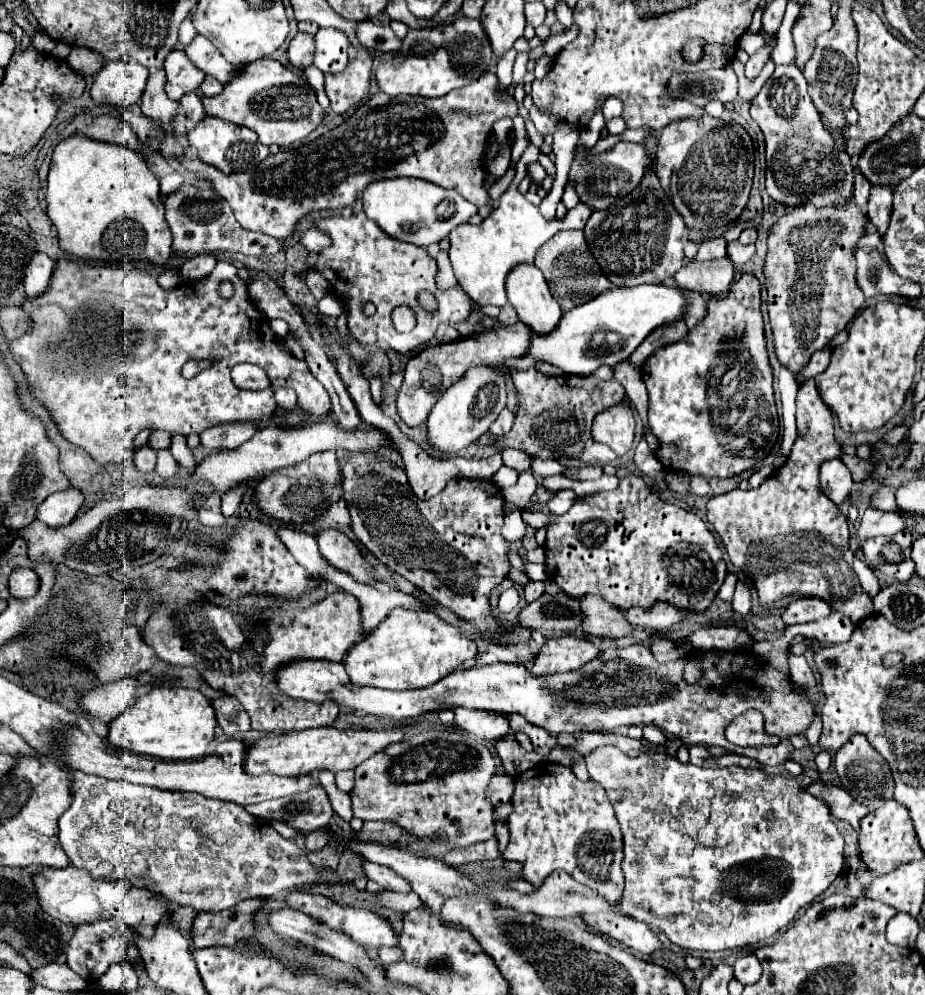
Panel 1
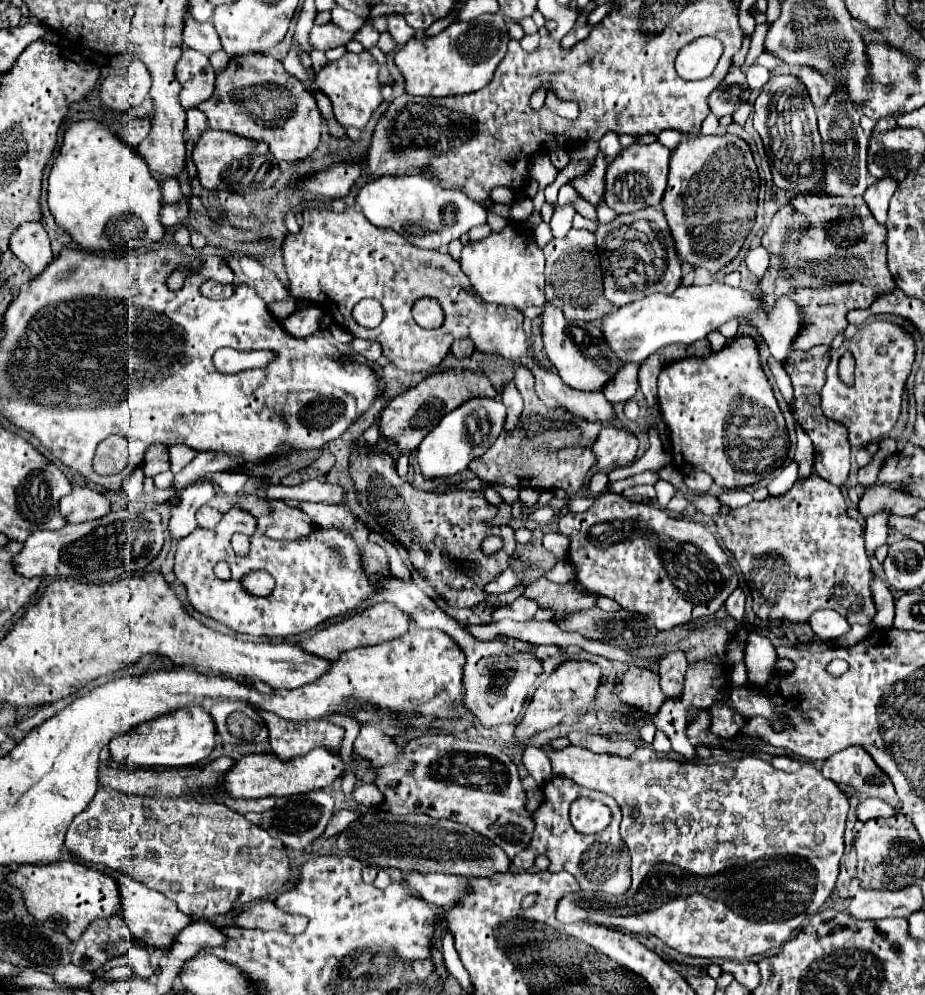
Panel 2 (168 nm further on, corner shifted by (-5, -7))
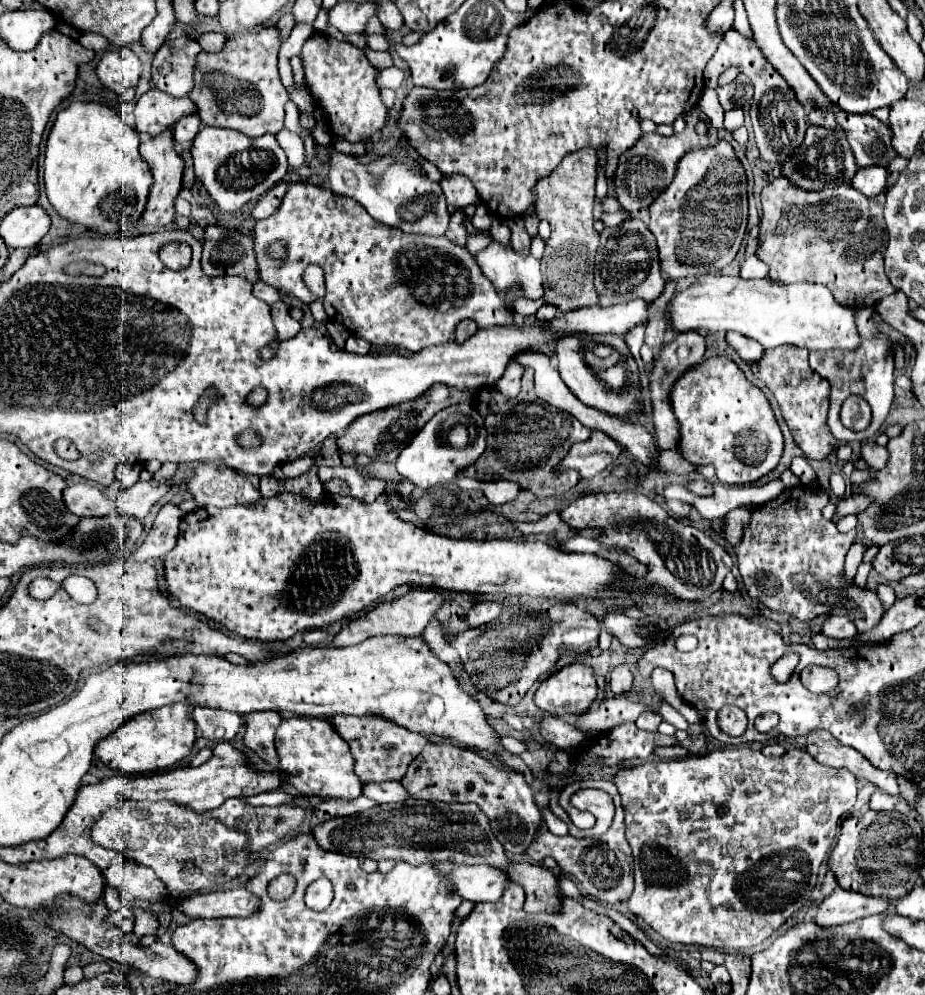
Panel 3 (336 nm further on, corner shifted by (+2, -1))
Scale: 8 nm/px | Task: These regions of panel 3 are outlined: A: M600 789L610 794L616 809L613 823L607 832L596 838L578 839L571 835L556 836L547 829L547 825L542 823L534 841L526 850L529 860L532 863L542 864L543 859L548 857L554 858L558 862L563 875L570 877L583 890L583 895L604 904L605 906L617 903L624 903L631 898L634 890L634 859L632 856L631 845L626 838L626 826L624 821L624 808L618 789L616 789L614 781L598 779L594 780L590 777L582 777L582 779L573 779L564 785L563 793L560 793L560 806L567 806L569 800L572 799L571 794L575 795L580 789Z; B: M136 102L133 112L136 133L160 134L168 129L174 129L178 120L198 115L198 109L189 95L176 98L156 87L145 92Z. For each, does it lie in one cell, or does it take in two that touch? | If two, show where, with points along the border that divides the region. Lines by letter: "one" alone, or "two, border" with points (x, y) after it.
A: one
B: one

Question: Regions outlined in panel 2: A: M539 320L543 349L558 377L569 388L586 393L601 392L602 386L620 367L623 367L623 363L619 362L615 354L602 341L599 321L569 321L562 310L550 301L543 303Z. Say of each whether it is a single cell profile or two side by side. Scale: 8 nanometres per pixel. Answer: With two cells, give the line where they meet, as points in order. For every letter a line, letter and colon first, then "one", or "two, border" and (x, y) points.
A: one

